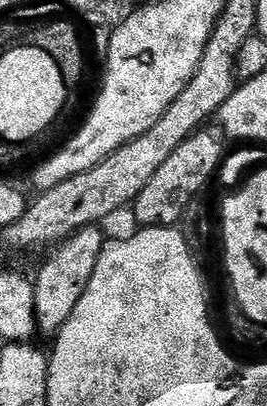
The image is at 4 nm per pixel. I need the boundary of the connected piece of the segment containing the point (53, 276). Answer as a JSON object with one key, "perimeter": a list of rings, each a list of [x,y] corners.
{"perimeter":[[[88,227],[78,229],[64,241],[58,242],[50,250],[47,262],[39,269],[39,274],[33,277],[35,286],[35,327],[40,334],[44,333],[48,339],[54,339],[59,336],[60,331],[65,327],[69,315],[73,315],[73,307],[81,303],[81,295],[85,295],[85,287],[89,287],[89,279],[93,279],[93,271],[97,271],[97,259],[101,259],[105,238],[103,238],[102,228]]]}

